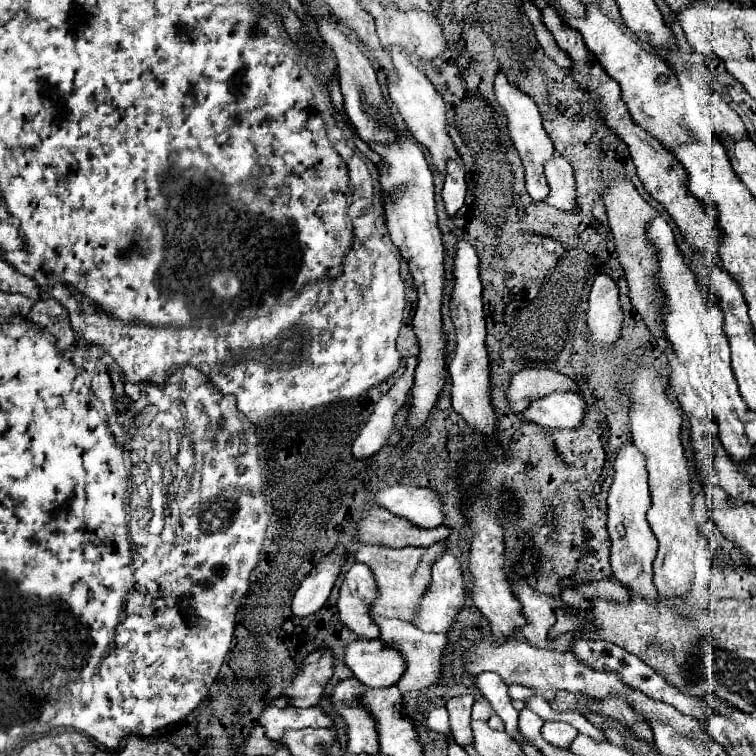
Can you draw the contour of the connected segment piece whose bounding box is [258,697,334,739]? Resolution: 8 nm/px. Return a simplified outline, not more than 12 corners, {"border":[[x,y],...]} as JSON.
{"border":[[278,697],[266,705],[258,723],[266,737],[284,731],[332,727],[320,707],[298,709]]}

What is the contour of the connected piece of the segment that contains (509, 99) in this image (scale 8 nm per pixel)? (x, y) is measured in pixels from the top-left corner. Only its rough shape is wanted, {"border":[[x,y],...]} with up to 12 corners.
{"border":[[498,71],[494,91],[534,201],[550,191],[554,145],[536,103]]}

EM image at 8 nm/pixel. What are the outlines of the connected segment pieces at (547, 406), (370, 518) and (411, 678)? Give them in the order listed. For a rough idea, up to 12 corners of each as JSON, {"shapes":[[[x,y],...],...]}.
{"shapes":[[[578,393],[536,399],[522,415],[542,427],[584,423]],[[376,507],[360,517],[360,543],[400,549],[444,541],[452,529],[428,531]],[[372,617],[380,639],[408,665],[402,693],[442,681],[446,633],[424,633],[400,619]]]}

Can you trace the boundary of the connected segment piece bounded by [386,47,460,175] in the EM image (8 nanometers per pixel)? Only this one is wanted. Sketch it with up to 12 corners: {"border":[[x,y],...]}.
{"border":[[402,47],[388,85],[408,131],[446,175],[460,161],[446,105]]}

